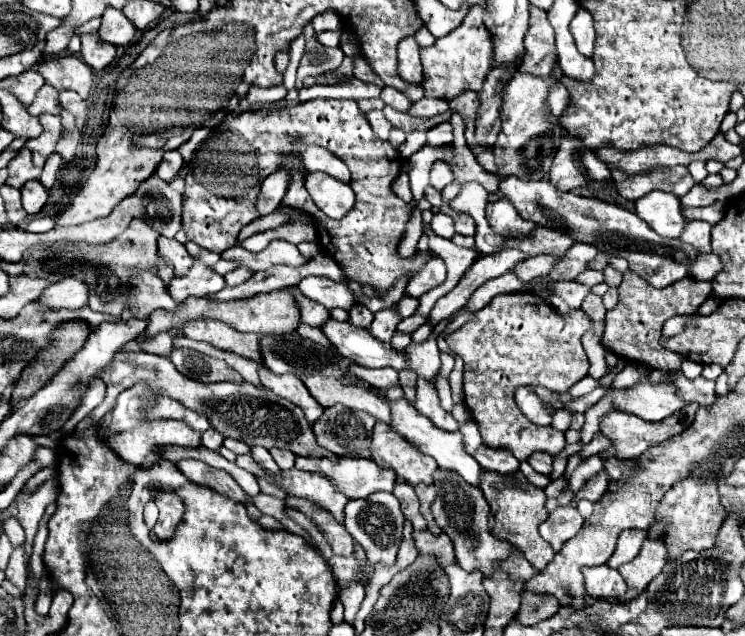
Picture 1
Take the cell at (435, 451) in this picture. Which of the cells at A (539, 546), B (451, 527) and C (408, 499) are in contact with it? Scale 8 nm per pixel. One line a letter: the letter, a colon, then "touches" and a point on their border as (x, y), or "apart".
A: touches (480, 477)
B: touches (460, 475)
C: apart

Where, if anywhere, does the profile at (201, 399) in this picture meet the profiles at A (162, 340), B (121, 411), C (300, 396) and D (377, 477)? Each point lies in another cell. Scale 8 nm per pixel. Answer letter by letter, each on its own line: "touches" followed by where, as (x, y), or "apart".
A: touches (151, 353)
B: touches (166, 397)
C: touches (289, 402)
D: touches (308, 456)

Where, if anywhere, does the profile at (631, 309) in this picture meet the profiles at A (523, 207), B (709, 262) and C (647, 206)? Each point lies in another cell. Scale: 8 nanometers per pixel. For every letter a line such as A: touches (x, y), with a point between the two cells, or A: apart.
A: touches (654, 286)
B: touches (699, 280)
C: apart

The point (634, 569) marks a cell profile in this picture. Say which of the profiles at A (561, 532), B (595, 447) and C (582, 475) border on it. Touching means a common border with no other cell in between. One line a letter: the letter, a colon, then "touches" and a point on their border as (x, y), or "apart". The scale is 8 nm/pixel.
A: apart
B: apart
C: apart

